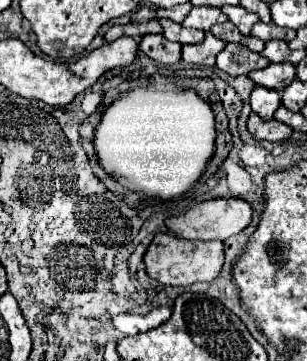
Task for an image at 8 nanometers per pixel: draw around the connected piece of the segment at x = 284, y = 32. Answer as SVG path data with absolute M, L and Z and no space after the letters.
M258 22L258 24L254 24L254 28L252 28L252 36L262 38L264 42L274 40L274 38L278 38L278 40L288 40L288 28L280 28L280 26L276 26L274 22L270 22L270 24Z

